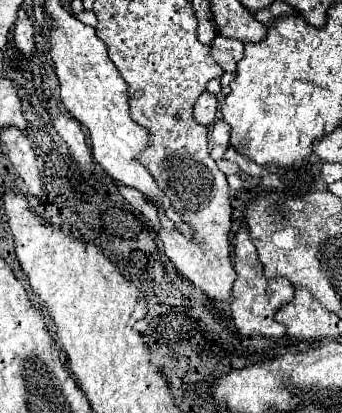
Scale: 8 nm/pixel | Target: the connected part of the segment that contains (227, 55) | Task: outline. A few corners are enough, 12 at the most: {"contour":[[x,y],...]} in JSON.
{"contour":[[217,36],[211,56],[229,74],[243,58],[239,40]]}

